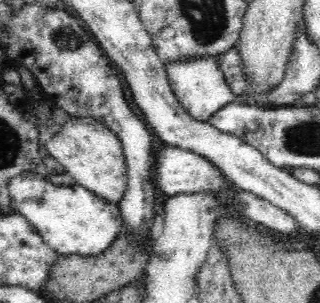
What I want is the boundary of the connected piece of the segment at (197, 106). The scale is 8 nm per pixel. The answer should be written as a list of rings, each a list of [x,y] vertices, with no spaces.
[[[219,55],[183,56],[169,60],[166,65],[169,83],[179,104],[187,109],[195,119],[209,121],[211,115],[229,103],[239,101],[239,96],[231,91],[225,72],[221,70]]]

